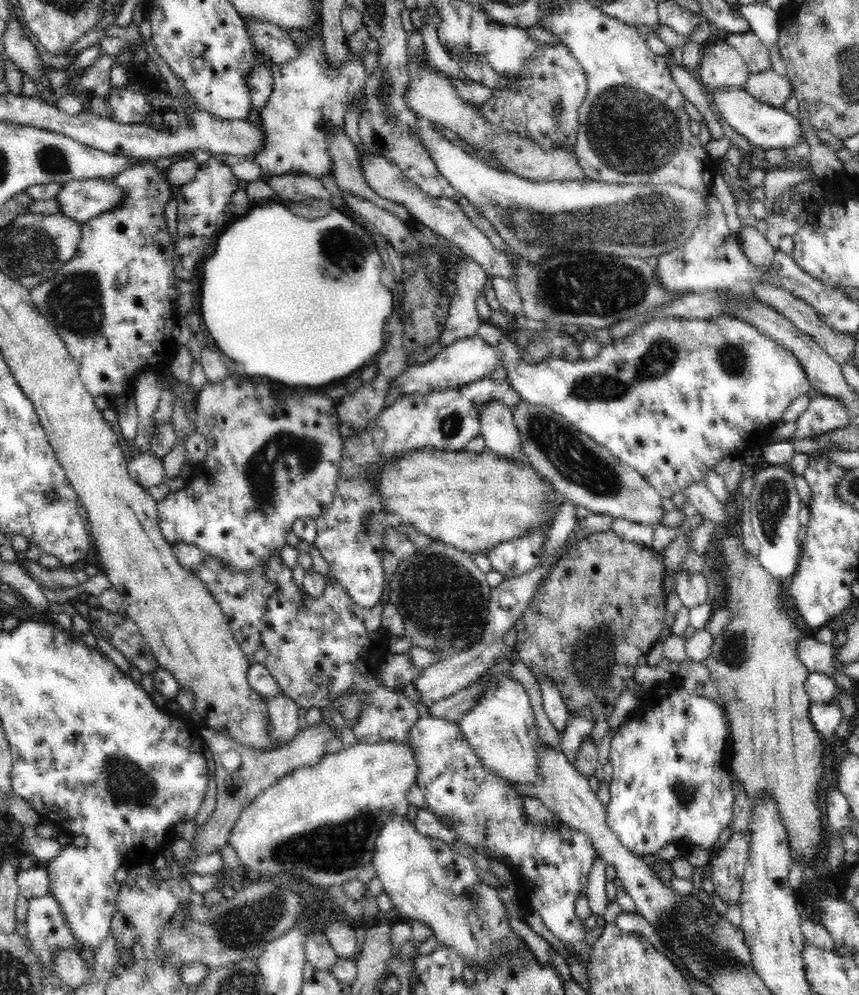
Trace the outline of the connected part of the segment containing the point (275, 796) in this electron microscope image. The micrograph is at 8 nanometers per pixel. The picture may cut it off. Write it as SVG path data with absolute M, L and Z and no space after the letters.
M378 742L378 743L360 743L354 745L345 745L339 752L328 753L314 766L303 766L284 774L276 782L272 783L241 810L238 816L238 822L234 824L234 830L231 830L232 836L227 844L238 854L245 868L256 870L264 876L274 876L274 874L288 874L288 876L298 876L304 878L311 884L320 884L321 887L340 886L349 880L355 879L360 872L360 868L369 864L373 858L373 847L376 844L377 835L380 834L380 828L385 822L390 822L392 818L406 818L408 812L407 792L414 786L415 778L418 777L419 761L418 754L415 754L415 747L410 742Z

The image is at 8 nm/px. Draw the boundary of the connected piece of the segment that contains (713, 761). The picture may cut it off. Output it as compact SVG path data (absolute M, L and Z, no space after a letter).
M672 677L667 683L648 691L639 708L612 736L609 753L614 780L609 784L612 800L605 808L605 820L621 844L635 855L653 855L660 848L679 840L691 844L701 842L702 848L708 852L712 848L708 874L712 877L716 897L725 905L730 902L740 905L741 879L748 862L748 837L742 831L733 831L729 837L725 836L733 821L734 806L734 787L728 762L731 730L727 719L722 704L688 692L679 677Z

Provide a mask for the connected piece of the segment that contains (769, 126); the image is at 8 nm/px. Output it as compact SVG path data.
M724 88L722 92L712 94L714 99L714 110L719 113L720 118L733 128L738 134L745 136L755 148L762 148L764 151L770 148L788 148L793 146L802 136L800 122L784 110L775 108L768 104L759 102L751 94L740 88Z

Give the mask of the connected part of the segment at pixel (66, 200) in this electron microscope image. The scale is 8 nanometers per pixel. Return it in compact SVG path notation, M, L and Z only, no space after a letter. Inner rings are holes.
M88 179L63 183L55 199L59 212L86 223L99 214L121 205L127 197L123 188L106 179Z

